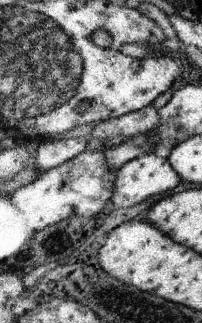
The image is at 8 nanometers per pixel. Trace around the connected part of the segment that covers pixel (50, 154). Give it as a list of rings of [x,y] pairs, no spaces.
[[[88,138],[42,142],[36,158],[36,174],[38,178],[49,173],[53,168],[66,164],[70,159],[82,154],[88,148]]]

